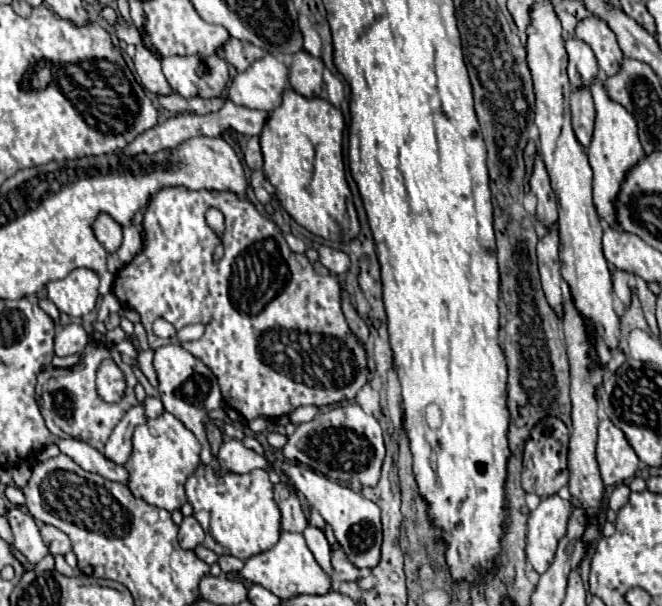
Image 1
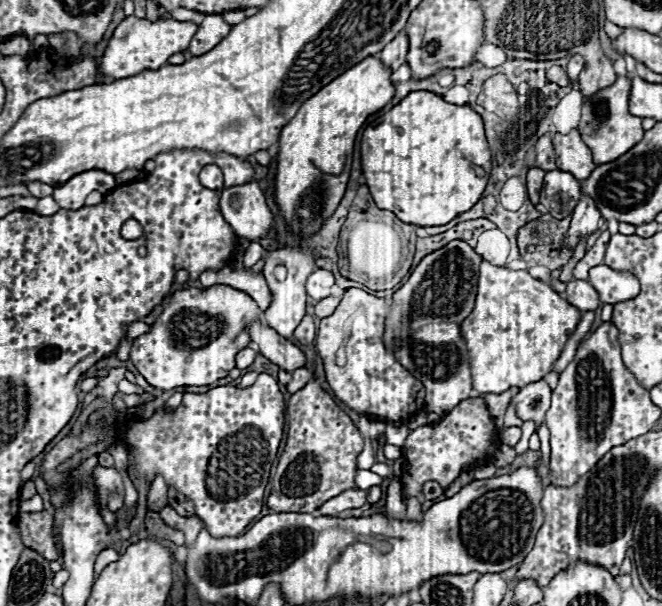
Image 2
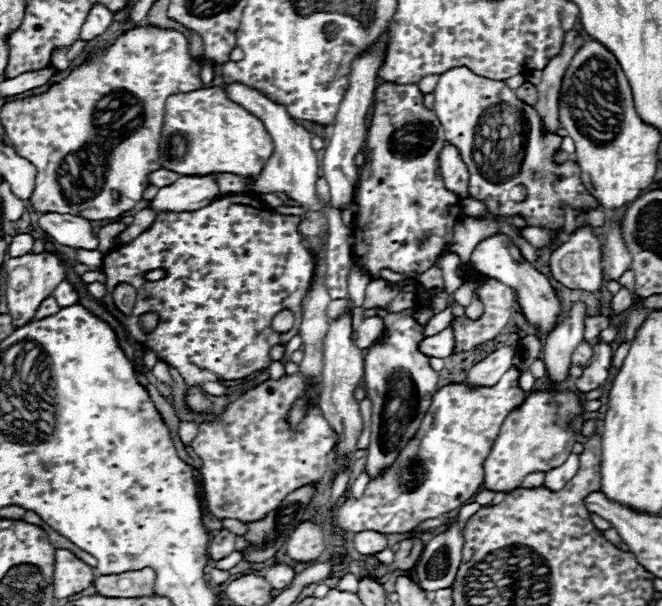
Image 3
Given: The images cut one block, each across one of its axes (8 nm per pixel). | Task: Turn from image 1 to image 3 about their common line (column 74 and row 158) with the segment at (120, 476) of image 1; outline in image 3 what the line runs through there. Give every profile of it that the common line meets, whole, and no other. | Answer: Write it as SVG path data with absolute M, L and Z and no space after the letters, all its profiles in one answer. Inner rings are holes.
M448 144L442 152L440 152L440 176L444 178L444 184L448 186L448 190L460 194L460 196L468 196L468 166L462 162L462 156L458 152L458 148L454 144Z

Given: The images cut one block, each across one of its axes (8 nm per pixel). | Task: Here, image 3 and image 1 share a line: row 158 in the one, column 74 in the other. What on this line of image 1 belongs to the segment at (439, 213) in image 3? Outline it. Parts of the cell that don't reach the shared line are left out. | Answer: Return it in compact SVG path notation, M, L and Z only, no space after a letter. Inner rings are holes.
M90 340L86 346L86 352L78 364L70 368L57 368L52 365L45 367L37 377L35 394L38 396L38 406L42 412L42 418L46 420L46 426L50 430L56 426L66 436L78 438L78 440L82 440L82 442L86 442L86 444L90 444L102 452L102 448L104 448L110 432L114 430L114 426L122 420L126 410L130 410L132 406L138 404L138 400L134 396L134 384L136 384L134 372L128 364L124 364L120 360L120 354L108 350L104 344L100 344L96 340ZM104 358L110 358L120 368L124 368L124 376L126 376L126 392L124 392L122 400L118 400L114 404L104 402L96 390L96 370Z

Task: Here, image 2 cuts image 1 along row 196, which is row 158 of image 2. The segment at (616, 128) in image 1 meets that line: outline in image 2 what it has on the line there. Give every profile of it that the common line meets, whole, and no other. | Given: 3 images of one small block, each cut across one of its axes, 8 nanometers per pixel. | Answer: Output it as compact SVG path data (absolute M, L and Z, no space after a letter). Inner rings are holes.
M618 76L614 84L598 90L582 104L582 120L580 120L578 132L582 134L582 140L586 142L586 146L592 150L596 166L612 162L614 158L620 158L626 150L630 150L642 140L642 134L644 134L642 118L632 116L628 112L630 86L632 82L628 76Z

